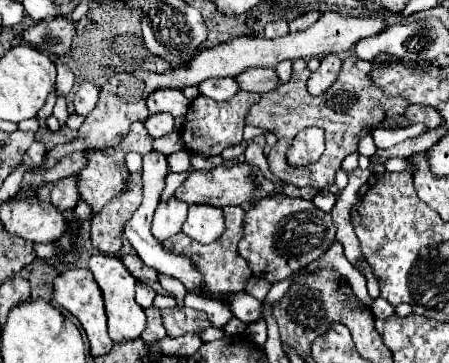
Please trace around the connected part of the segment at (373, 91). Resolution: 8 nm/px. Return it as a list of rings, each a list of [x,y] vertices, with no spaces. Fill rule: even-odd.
[[[345,58],[341,66],[341,74],[329,86],[329,90],[317,98],[307,94],[307,78],[311,70],[307,68],[305,60],[293,62],[293,72],[287,84],[277,86],[277,90],[271,90],[269,94],[261,94],[259,102],[251,106],[249,116],[245,118],[247,124],[257,126],[265,132],[273,132],[277,136],[277,144],[267,154],[269,170],[273,176],[277,176],[283,182],[291,182],[295,186],[313,186],[323,188],[327,184],[335,182],[335,172],[341,168],[341,162],[347,154],[357,152],[357,142],[363,134],[373,132],[375,128],[387,128],[391,118],[395,122],[403,120],[405,108],[409,102],[405,102],[399,96],[385,96],[369,78],[373,64],[365,60],[353,60]],[[307,126],[319,126],[325,130],[325,152],[321,158],[309,166],[291,168],[285,160],[285,152],[291,146],[291,140],[297,132],[301,132]]]

